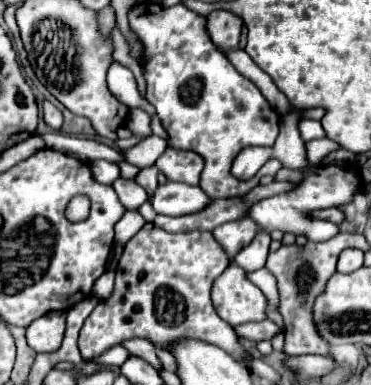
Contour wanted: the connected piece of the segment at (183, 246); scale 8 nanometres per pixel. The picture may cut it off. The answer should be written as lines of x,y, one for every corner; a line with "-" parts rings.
144,224
142,230
132,236
128,240
128,244
124,246
122,258
118,262
118,270
116,270
116,286
114,286
114,294
102,302
102,306
98,306
84,322
80,336
78,336
78,348
82,352
84,360
90,360
98,354
102,354
104,350
108,350
114,344
120,344
126,338
146,338
152,344
162,346
164,350
168,350
170,342
178,340
178,338
198,338
198,340
206,340
210,344
216,344
220,348
224,348
226,352
230,352
234,358
238,358
242,364
246,350
238,344
238,336
234,334
232,326
222,322
222,318
216,314
212,300
210,300
210,288
214,278
218,278
224,268
230,264
224,248
216,242
216,238
212,236
212,232
182,232
182,234
170,234
164,232
162,228
154,226
154,224

